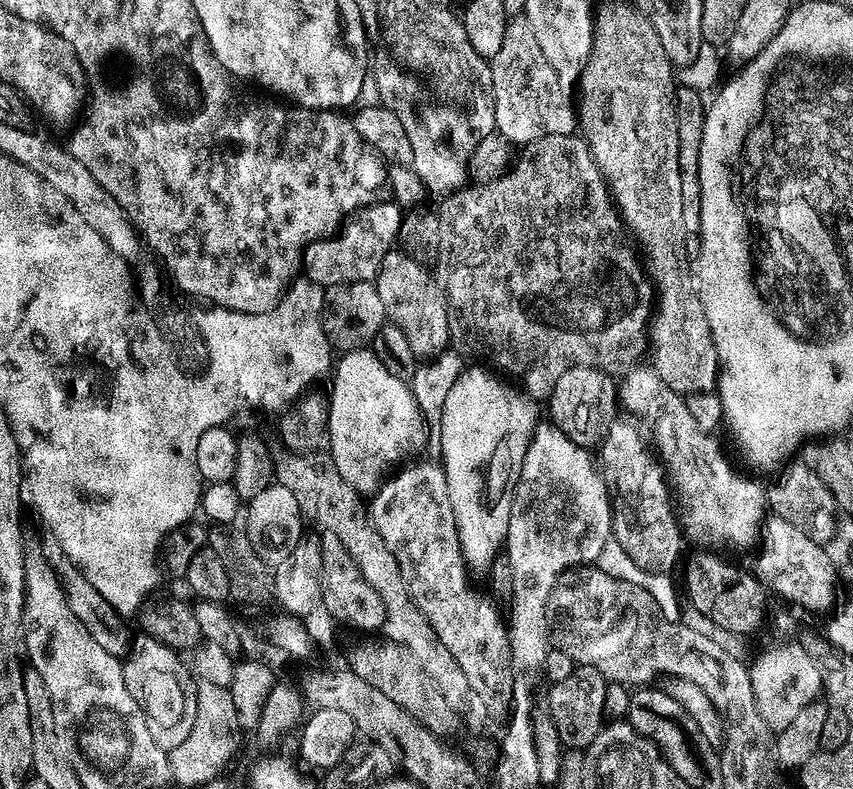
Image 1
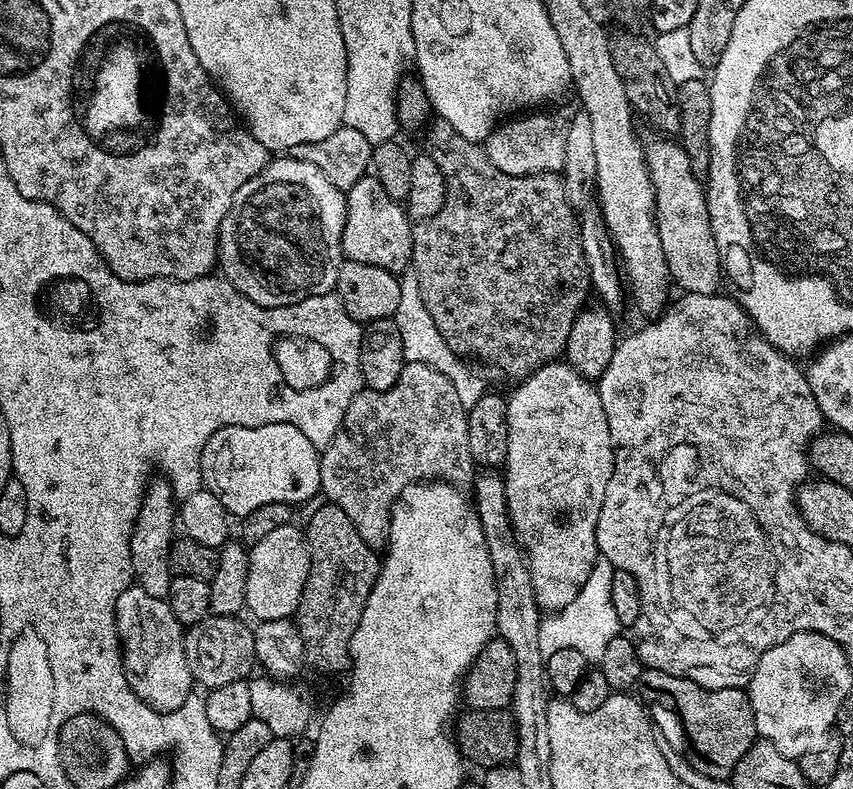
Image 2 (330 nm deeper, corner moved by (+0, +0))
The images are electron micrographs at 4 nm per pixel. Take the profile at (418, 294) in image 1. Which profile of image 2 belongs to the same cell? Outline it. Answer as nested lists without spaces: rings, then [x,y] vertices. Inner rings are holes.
[[[375,174],[362,177],[346,190],[346,222],[342,230],[341,253],[354,262],[382,266],[382,270],[400,274],[412,259],[413,221],[409,220],[405,205],[390,198]]]

